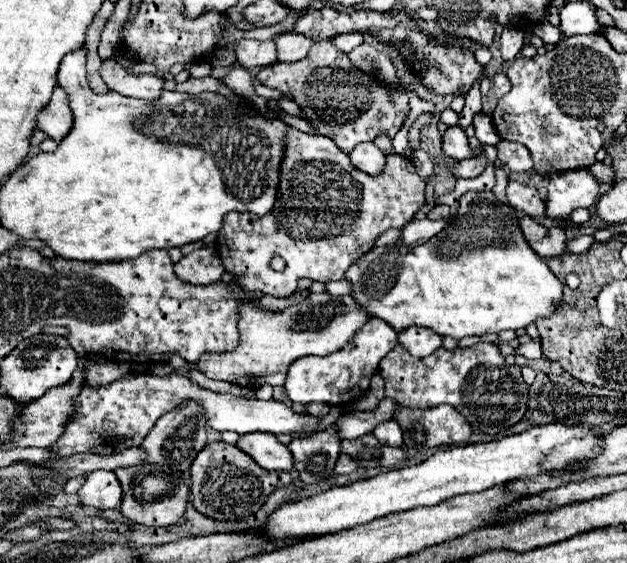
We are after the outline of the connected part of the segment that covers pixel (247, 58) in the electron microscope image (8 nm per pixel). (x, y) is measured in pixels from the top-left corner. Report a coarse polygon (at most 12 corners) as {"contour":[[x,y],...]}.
{"contour":[[238,39],[236,63],[244,69],[276,63],[272,39]]}

